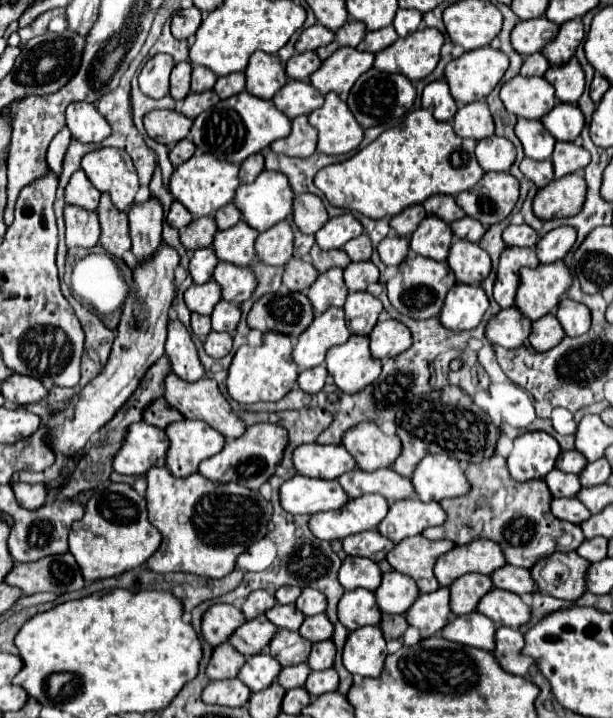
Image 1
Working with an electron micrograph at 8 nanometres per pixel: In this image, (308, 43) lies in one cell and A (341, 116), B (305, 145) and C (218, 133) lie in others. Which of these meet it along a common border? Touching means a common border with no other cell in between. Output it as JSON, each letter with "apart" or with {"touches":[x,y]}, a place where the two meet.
{"A":"apart","B":"apart","C":"apart"}

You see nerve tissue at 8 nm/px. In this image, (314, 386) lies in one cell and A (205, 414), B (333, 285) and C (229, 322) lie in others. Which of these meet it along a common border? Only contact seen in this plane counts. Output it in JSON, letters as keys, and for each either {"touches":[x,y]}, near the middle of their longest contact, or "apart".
{"A":"apart","B":"apart","C":"apart"}

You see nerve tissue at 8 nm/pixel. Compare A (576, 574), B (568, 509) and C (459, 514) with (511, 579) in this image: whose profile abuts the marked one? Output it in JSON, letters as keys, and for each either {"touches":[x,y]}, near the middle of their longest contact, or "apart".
{"A":{"touches":[533,579]},"B":"apart","C":{"touches":[515,565]}}

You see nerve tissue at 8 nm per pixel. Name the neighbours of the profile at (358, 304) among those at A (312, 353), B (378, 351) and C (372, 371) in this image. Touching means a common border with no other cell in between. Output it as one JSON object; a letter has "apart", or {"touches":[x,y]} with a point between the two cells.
{"A":{"touches":[345,321]},"B":{"touches":[374,325]},"C":{"touches":[360,334]}}

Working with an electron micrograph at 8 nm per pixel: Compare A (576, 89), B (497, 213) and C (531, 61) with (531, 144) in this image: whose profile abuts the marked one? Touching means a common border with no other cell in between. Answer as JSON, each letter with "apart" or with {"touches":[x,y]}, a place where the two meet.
{"A":"apart","B":"apart","C":"apart"}

